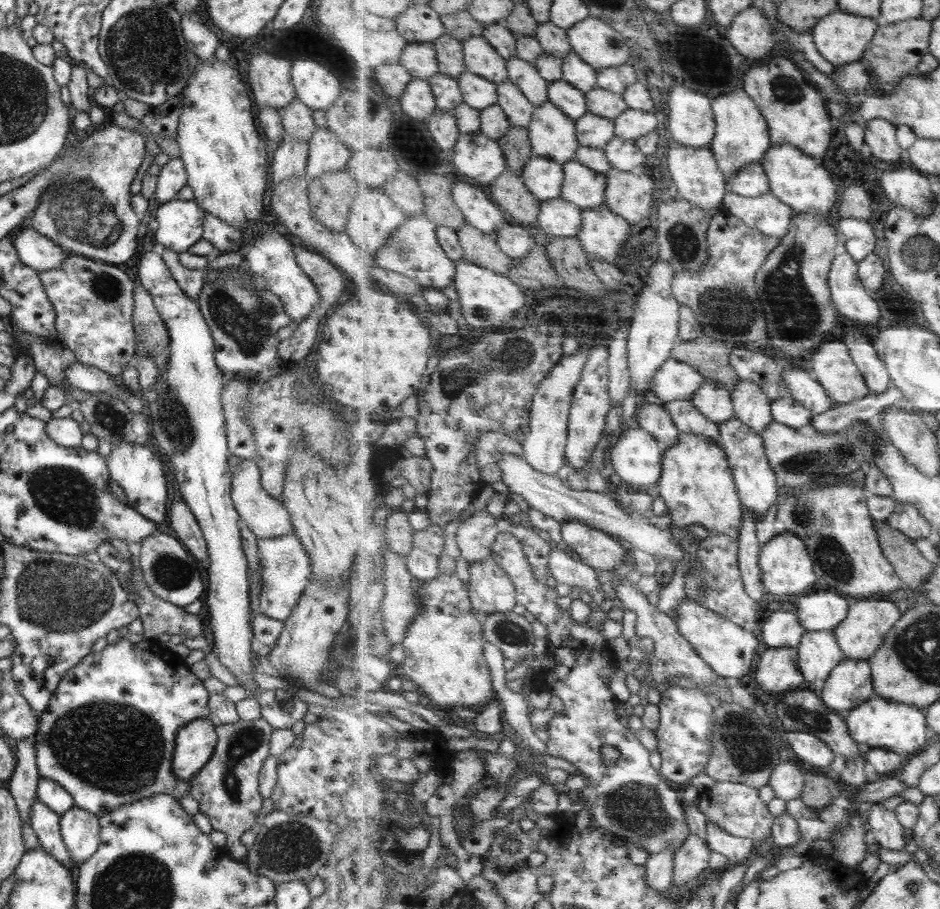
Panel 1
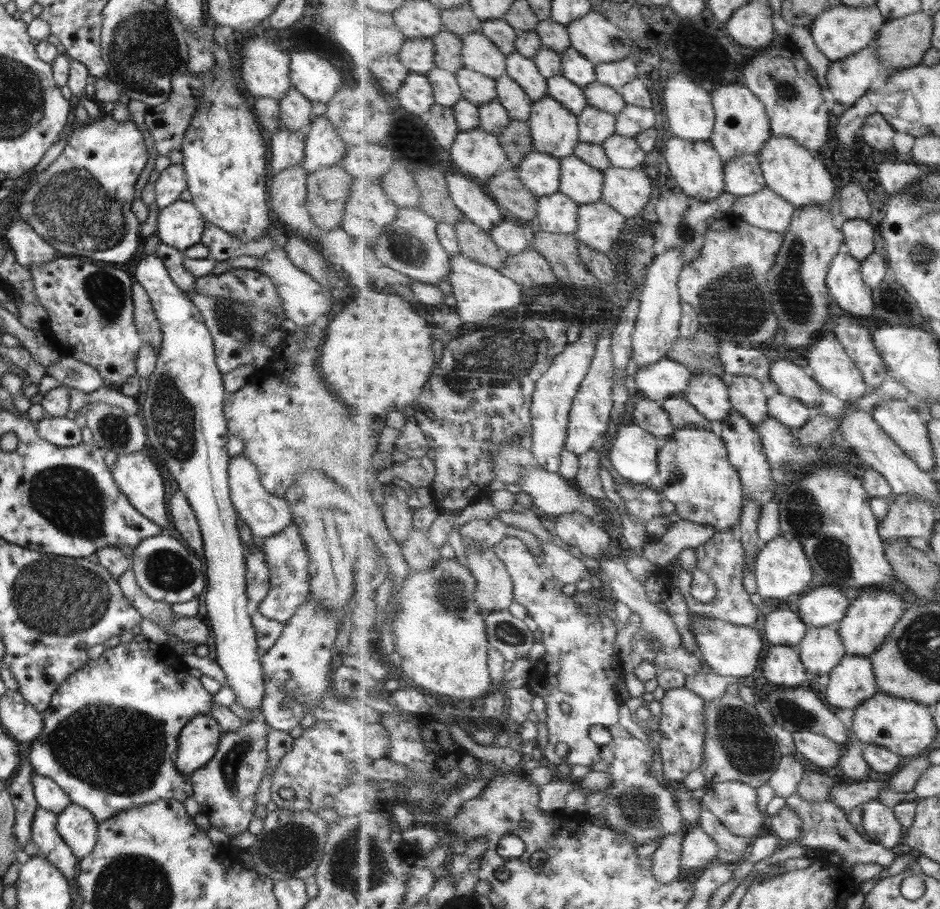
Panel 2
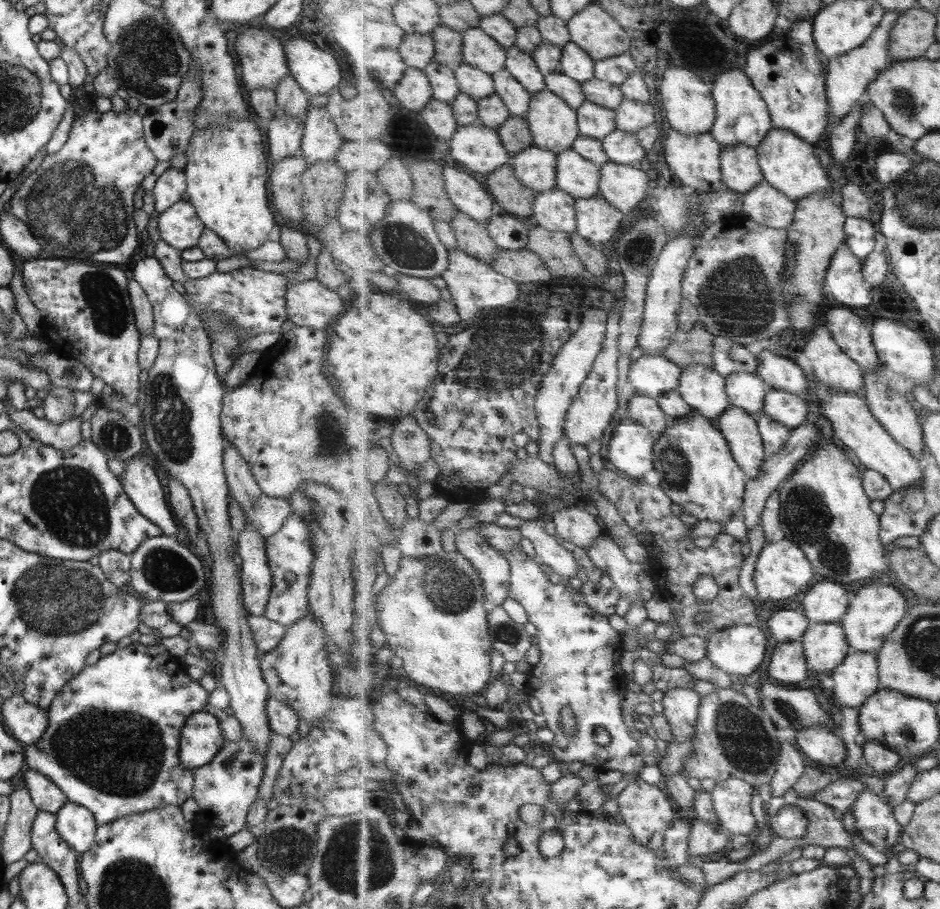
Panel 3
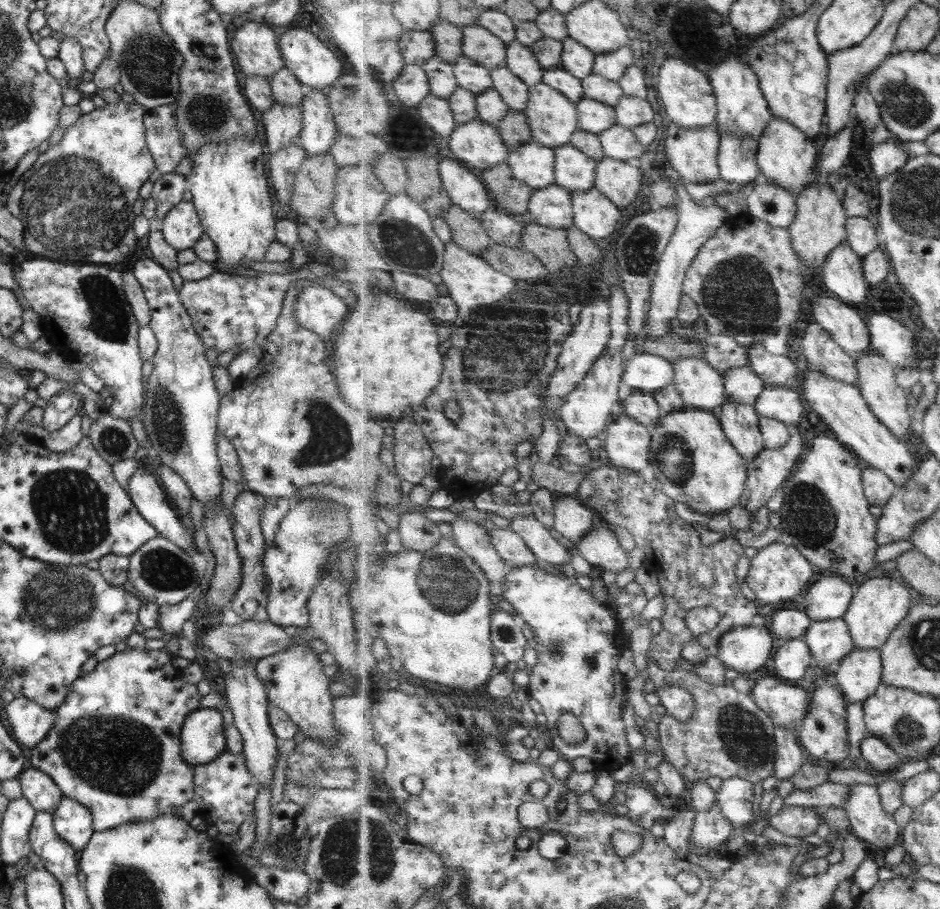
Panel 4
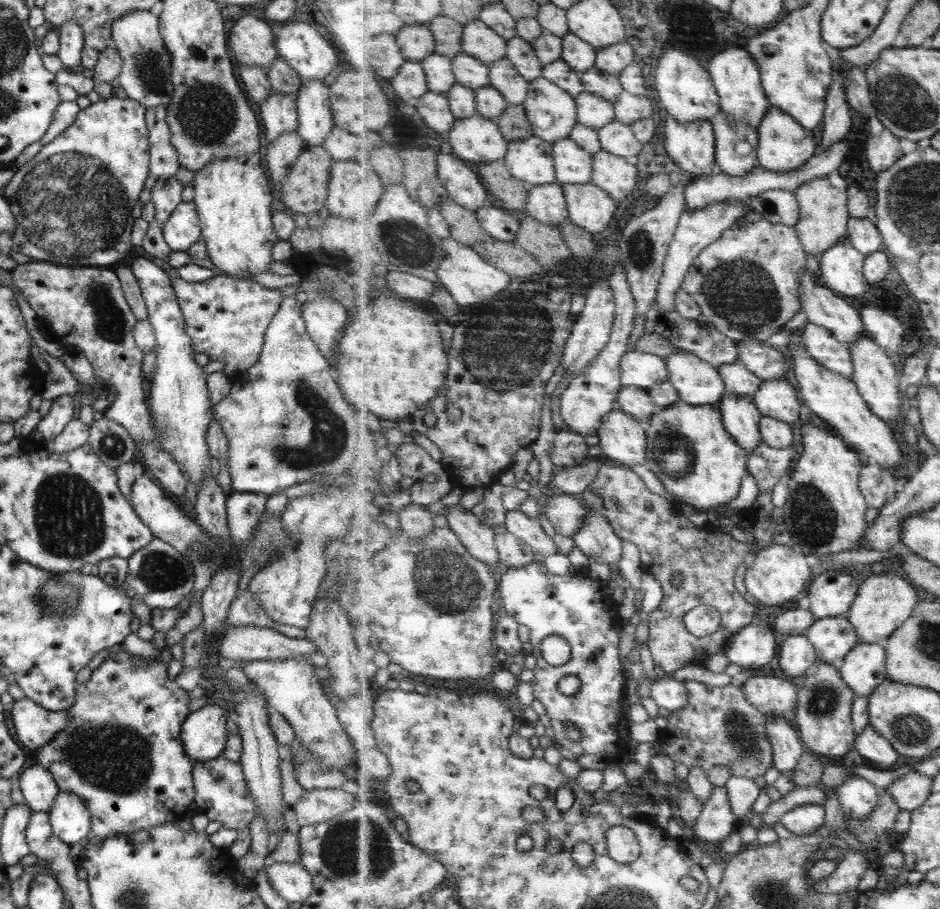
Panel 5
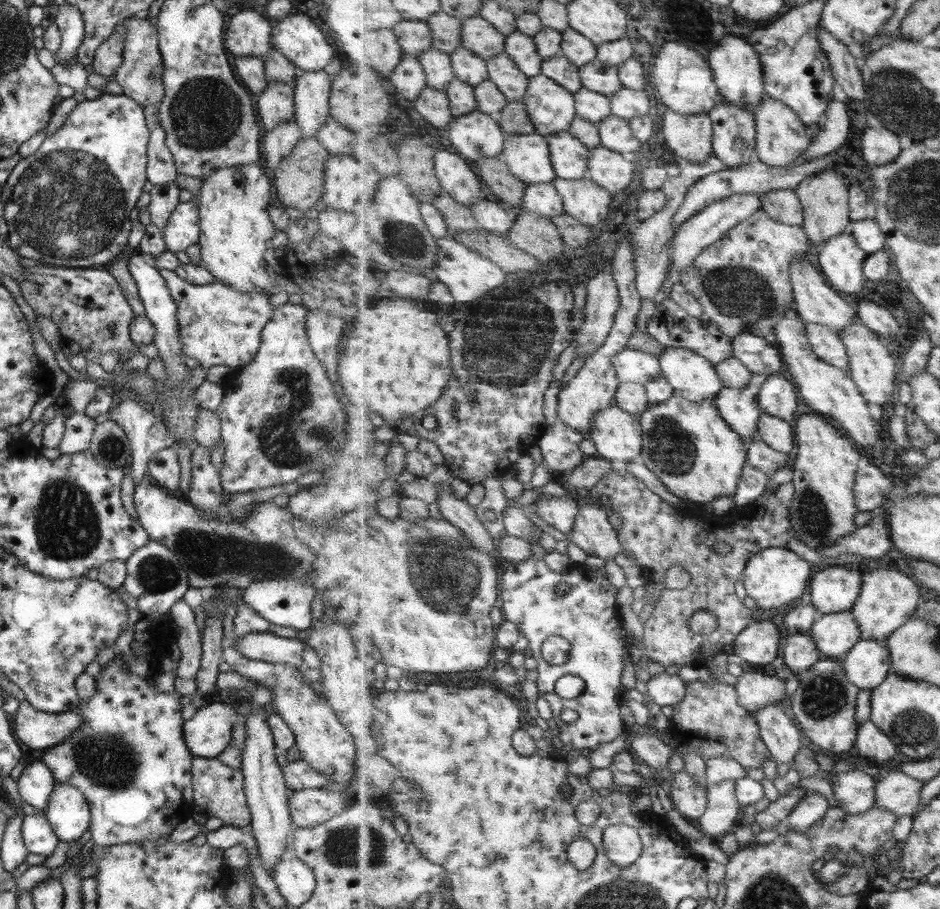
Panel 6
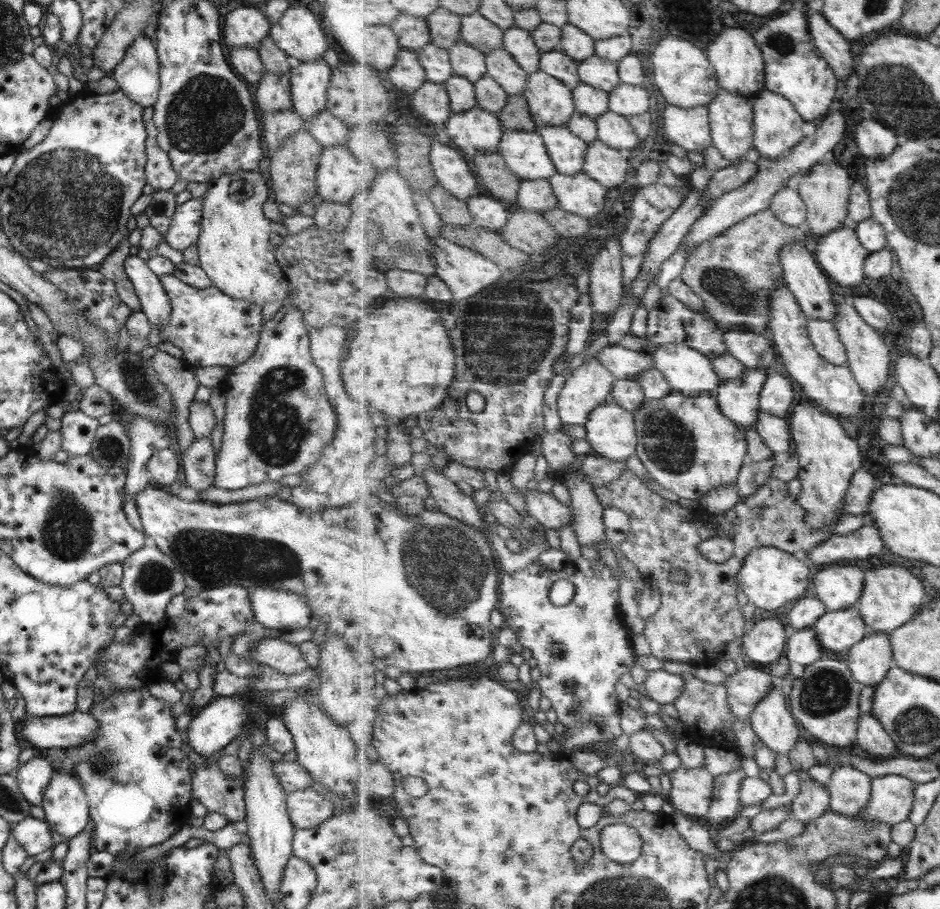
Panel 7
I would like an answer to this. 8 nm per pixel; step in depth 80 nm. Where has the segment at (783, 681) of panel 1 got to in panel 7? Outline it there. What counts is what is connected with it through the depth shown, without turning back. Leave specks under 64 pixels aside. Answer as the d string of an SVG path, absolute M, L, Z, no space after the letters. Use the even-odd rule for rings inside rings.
M813 628L798 630L788 638L786 657L789 662L797 662L803 667L808 667L823 659L826 654Z

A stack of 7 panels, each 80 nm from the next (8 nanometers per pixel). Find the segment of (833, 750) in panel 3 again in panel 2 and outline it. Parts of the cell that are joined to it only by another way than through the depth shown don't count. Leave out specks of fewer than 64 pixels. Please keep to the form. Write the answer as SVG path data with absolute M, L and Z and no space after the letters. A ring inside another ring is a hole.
M798 731L792 737L796 750L818 767L838 767L844 755L844 748L831 737L805 731Z

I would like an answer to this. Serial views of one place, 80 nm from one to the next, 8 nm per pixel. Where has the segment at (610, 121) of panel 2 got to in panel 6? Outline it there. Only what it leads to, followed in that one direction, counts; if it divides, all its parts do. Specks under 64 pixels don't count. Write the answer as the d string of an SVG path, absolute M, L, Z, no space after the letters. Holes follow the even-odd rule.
M581 88L574 96L576 97L576 110L579 118L585 118L587 122L593 122L598 125L613 115L610 97L589 90L589 88Z

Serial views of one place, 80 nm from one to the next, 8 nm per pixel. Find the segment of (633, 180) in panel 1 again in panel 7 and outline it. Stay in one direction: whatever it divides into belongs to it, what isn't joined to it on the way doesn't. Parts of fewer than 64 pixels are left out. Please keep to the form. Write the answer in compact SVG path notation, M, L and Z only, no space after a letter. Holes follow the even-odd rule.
M599 139L588 144L584 171L608 189L623 184L627 180L627 170L629 159L623 158L618 148Z

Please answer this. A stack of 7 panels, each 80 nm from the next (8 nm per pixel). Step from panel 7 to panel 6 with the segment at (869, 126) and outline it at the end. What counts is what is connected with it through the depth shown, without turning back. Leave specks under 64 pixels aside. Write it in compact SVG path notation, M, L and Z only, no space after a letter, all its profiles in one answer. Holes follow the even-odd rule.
M865 128L861 138L862 154L869 166L893 162L903 146L900 136L887 128Z

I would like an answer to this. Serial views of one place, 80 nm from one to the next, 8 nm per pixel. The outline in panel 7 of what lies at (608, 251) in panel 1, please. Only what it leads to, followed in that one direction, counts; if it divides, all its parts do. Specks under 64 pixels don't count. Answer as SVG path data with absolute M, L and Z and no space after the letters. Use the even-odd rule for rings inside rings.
M584 170L577 175L557 173L548 180L560 207L573 214L591 218L601 212L607 198L607 187Z

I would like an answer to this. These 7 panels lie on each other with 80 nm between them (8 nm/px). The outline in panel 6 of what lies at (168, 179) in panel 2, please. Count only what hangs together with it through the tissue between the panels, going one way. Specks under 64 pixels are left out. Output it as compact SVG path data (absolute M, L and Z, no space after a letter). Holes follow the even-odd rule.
M174 181L171 184L153 186L149 191L150 201L146 209L153 226L162 229L167 224L170 214L179 203L177 201L179 190Z

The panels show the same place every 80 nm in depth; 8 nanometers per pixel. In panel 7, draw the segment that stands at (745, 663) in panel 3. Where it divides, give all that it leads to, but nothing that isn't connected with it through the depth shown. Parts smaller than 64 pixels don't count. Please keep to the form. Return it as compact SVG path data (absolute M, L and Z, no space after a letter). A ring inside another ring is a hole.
M757 620L742 637L742 648L746 659L770 665L783 656L788 646L787 632L781 620Z

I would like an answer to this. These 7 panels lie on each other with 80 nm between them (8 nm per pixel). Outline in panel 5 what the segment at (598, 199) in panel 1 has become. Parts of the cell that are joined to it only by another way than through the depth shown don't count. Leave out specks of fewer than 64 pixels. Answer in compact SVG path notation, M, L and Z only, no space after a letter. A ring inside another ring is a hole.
M561 139L553 143L554 165L559 184L591 183L593 178L593 154L581 148L573 139Z

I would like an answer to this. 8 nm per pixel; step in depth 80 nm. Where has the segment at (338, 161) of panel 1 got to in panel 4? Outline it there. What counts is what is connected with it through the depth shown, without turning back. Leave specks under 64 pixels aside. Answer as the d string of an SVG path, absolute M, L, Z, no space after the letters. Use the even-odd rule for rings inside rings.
M309 88L302 96L301 130L297 142L307 155L327 153L336 137L336 127L327 96L318 88Z

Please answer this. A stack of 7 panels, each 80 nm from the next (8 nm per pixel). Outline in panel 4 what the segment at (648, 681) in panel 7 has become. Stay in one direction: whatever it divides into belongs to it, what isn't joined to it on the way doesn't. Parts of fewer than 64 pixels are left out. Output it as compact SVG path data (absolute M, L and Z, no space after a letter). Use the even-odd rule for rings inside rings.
M680 686L657 688L656 694L660 698L659 703L667 710L667 714L683 724L687 724L687 720L697 710L693 694Z

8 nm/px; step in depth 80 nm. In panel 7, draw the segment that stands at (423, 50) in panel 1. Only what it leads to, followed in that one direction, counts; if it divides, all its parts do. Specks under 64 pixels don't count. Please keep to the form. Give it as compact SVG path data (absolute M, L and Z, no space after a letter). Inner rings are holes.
M402 13L391 23L390 28L395 32L404 49L417 52L432 43L428 22L420 16Z

